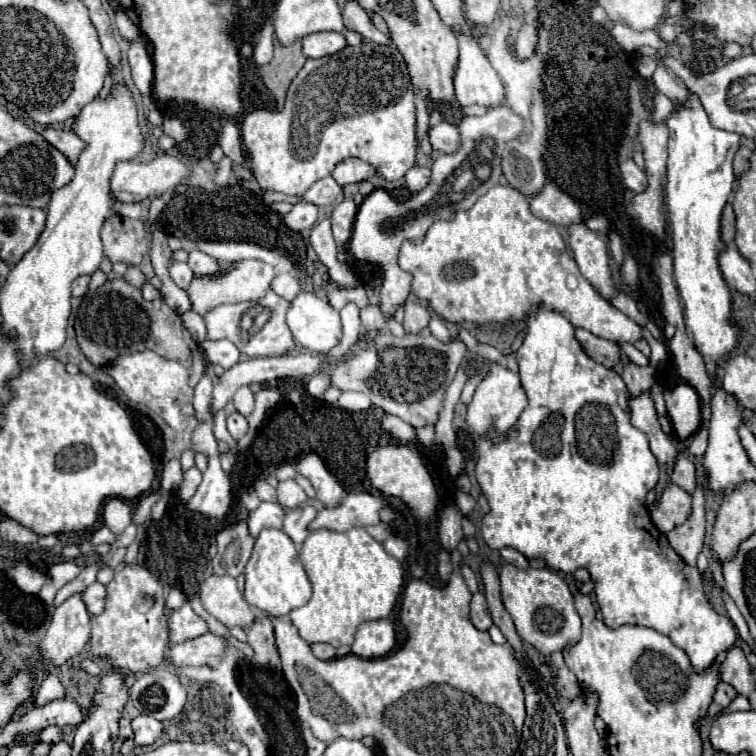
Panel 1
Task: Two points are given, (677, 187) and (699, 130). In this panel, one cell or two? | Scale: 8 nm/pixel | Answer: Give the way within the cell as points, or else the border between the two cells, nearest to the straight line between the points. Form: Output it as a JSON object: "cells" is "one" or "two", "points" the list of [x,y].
{"cells":"one","points":[[692,169],[701,143]]}

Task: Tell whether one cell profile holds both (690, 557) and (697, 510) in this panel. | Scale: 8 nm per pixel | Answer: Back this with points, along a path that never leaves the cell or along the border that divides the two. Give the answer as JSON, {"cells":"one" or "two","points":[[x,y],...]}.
{"cells":"one","points":[[694,534]]}

